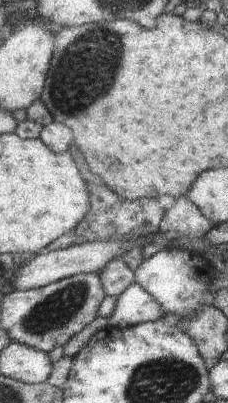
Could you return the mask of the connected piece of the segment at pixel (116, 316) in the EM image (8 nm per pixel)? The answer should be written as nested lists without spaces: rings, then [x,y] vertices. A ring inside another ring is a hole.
[[[133,283],[117,298],[117,307],[110,319],[111,328],[125,329],[142,323],[155,323],[166,316],[157,299],[141,285]]]

